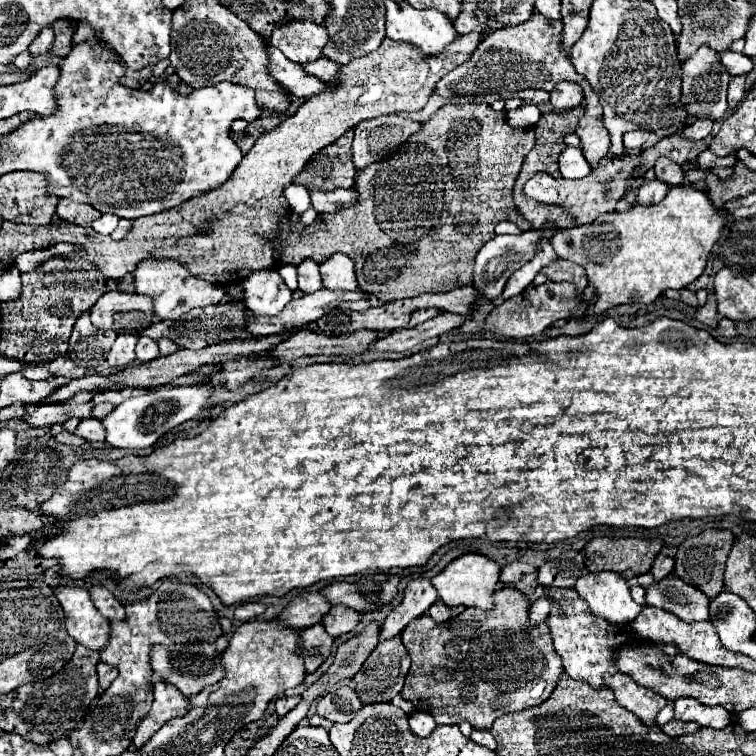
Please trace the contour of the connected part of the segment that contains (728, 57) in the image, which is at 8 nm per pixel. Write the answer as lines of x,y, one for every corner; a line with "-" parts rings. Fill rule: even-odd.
724,50
722,52
722,58
720,62
724,64
724,68
728,70
730,76
740,76
740,74
748,74
752,70
752,60
746,58
744,54
736,54
736,52
730,52
730,50

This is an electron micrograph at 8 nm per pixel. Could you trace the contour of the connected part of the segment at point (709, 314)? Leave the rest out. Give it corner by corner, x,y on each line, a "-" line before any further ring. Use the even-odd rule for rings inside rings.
712,294
708,296
706,304
704,304
702,308
698,308
696,318
698,318
702,324
706,324
706,326
716,328
716,324
718,324
718,312
716,312
716,298
714,298

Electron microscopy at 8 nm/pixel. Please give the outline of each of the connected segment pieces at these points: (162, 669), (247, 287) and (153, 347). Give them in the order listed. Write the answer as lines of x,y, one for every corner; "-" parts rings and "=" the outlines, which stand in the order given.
172,644
172,646
152,646
150,650
150,666
164,682
172,682
184,696
198,694
204,686
216,684
222,676
220,654
214,644
=
274,268
252,272
242,286
246,308
256,316
278,316
292,298
292,290
=
140,336
138,344
136,344
136,358
140,362
150,362
152,358
158,358
158,356
160,356
158,344
148,336

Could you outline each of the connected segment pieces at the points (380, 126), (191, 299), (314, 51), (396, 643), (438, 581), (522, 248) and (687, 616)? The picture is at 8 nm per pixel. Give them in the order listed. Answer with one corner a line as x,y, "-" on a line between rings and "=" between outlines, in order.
398,114
378,116
364,120
354,128
352,140
352,162
356,170
364,170
370,164
384,160
388,154
396,152
410,134
420,130
420,122
410,118
400,118
=
144,260
138,264
138,268
134,270
134,282
136,282
136,294
148,294
150,298
154,298
156,302
156,314
166,314
168,320
178,320
182,314
190,312
192,308
204,308
208,304
218,304
222,302
222,298
226,296
226,292
216,286
216,284
208,284
200,278
194,278
188,274
188,270
184,266
180,266
178,262
164,262
164,260
=
292,20
276,28
270,36
270,44
284,52
286,58
298,64
316,62
328,42
328,32
308,20
=
400,636
380,642
368,656
360,672
352,678
362,704
390,702
404,686
410,656
=
462,554
456,560
452,560
442,572
438,572
432,578
432,586
438,590
438,596
444,600
444,604
448,606
476,606
480,610
490,610
492,608
492,594
496,590
498,584
498,576
500,576
500,566
482,556
482,554
=
548,226
546,230
528,230
522,232
518,236
496,236
492,240
488,240
476,254
474,258
474,274
472,274
472,286
476,286
476,292
482,294
488,300
496,300
500,298
506,280
510,278
510,274
514,274
520,266
524,266
528,262
528,258
534,256
534,246
538,242
538,238
552,238
554,228
=
668,574
646,588
646,604
668,610
684,622
708,620
708,598
694,586
686,584
680,576

